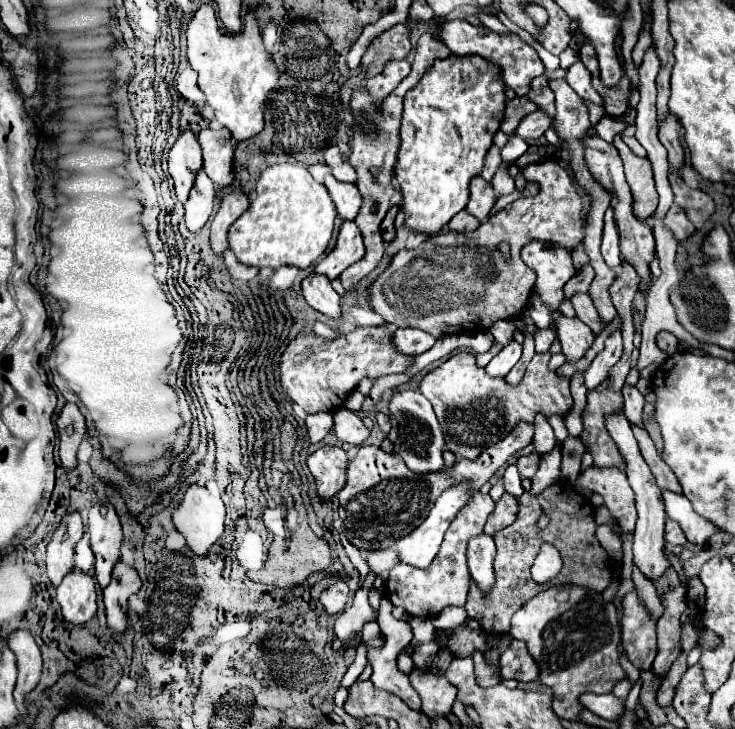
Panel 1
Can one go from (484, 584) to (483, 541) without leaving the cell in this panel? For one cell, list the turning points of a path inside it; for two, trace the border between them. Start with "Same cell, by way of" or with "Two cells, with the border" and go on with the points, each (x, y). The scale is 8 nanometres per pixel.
Same cell, by way of (486, 552)

